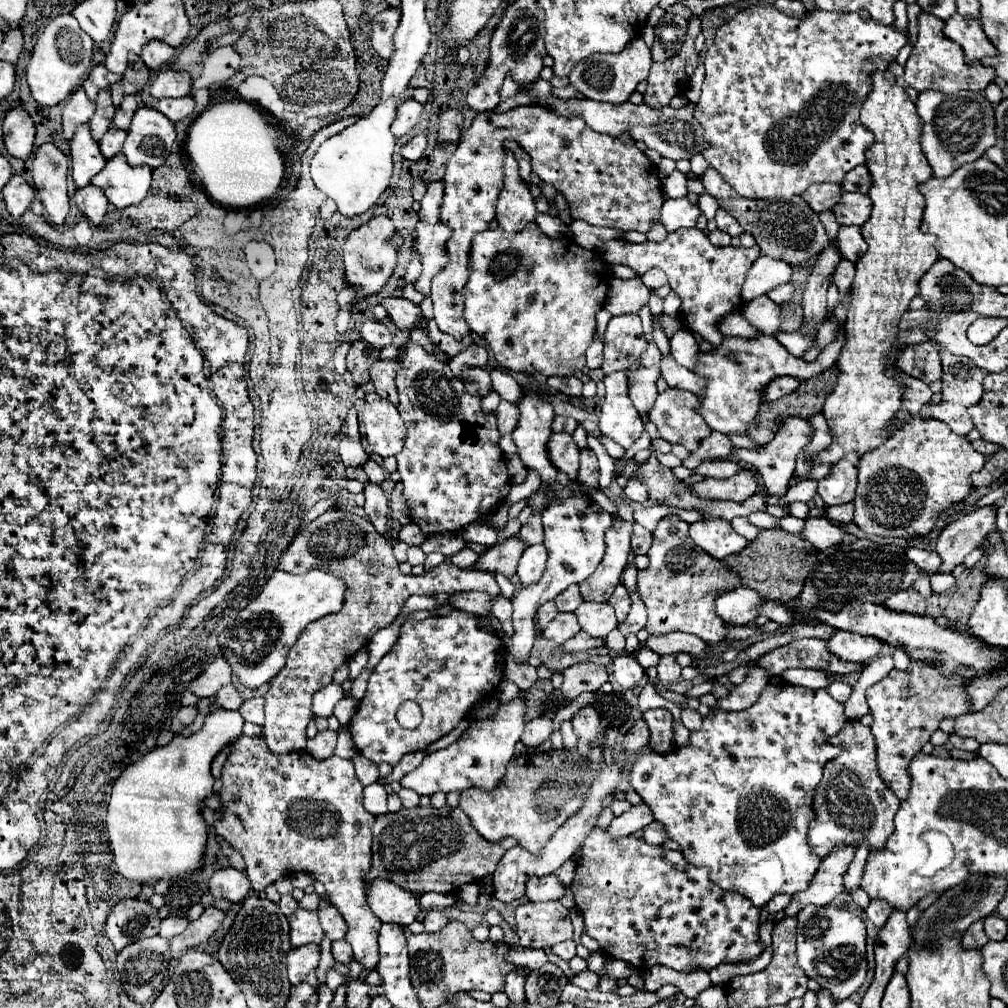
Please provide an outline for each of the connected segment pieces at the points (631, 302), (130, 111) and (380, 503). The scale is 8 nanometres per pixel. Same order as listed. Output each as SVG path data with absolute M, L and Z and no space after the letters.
M613 278L609 282L605 310L611 314L637 314L649 302L649 296L651 290L641 282L641 278Z
M125 96L125 100L121 102L121 106L117 108L117 114L113 118L113 126L119 128L119 130L127 130L129 124L131 124L131 118L137 110L137 98L135 96Z
M369 482L365 488L365 514L369 518L369 522L375 526L375 530L379 534L385 534L387 530L387 522L389 522L389 506L387 506L387 496L383 494L381 486Z

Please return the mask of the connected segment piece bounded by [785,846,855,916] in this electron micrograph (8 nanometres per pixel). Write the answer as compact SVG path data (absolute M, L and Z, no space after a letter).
M837 846L833 854L827 854L821 860L821 866L809 888L791 896L791 904L785 908L785 914L795 916L807 904L827 906L837 894L841 894L845 890L843 876L853 860L853 854L855 846Z

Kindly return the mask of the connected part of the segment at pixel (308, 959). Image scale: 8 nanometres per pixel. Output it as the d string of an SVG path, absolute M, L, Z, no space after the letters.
M305 944L299 948L291 948L287 954L287 972L289 982L299 984L305 980L305 976L315 970L319 964L319 946L317 944Z

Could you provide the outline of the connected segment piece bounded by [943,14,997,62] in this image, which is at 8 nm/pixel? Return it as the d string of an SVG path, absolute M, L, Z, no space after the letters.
M953 14L949 20L945 20L943 34L963 48L967 62L975 62L985 56L997 54L995 46L981 30L977 18L961 18L961 14Z

